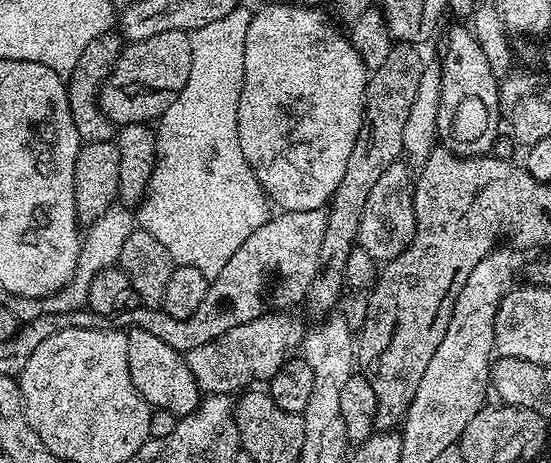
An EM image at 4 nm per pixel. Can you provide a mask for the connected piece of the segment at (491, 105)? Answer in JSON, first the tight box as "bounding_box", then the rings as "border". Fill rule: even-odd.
{"bounding_box":[437,26,501,156],"border":[[[459,26],[463,28],[451,28],[447,32],[447,53],[441,56],[441,63],[443,67],[443,73],[441,74],[441,96],[440,96],[440,110],[437,113],[437,130],[438,130],[438,143],[442,147],[449,149],[453,154],[458,156],[486,156],[494,149],[495,140],[501,135],[501,129],[499,129],[499,84],[495,71],[489,66],[489,58],[485,58],[485,54],[481,50],[481,46],[477,42],[474,31],[467,26]]]}

